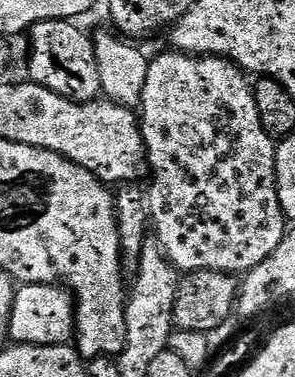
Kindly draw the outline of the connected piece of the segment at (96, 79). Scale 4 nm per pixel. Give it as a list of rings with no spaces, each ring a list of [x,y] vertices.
[[[49,20],[29,31],[31,59],[27,62],[30,81],[57,92],[57,96],[74,102],[94,102],[101,94],[101,72],[97,72],[97,56],[92,35],[71,20]]]

